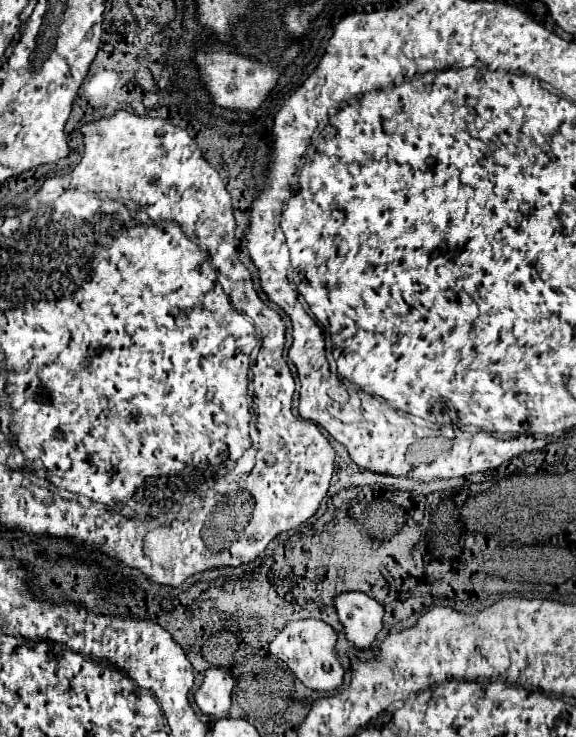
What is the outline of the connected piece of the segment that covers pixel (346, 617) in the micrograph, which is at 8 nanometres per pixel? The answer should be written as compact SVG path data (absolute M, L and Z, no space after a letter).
M359 591L337 593L333 605L345 627L347 639L355 647L367 649L383 627L383 605Z

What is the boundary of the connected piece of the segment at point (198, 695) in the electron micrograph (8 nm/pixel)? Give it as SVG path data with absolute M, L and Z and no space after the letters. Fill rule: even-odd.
M209 667L203 673L203 683L193 693L193 699L205 715L213 715L213 717L221 719L229 711L233 685L235 685L235 681L227 673L223 673L217 667Z

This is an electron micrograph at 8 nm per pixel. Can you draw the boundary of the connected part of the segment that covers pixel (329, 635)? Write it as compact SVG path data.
M301 619L301 621L289 621L271 641L269 651L277 659L281 659L309 689L333 691L343 683L343 667L333 649L335 641L337 633L331 625L317 619Z

